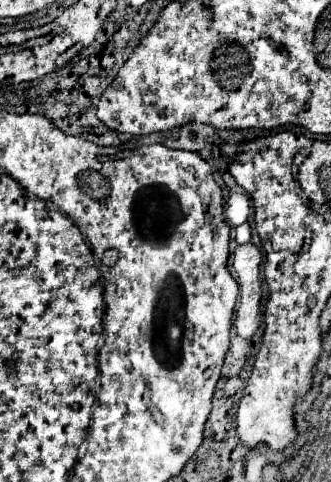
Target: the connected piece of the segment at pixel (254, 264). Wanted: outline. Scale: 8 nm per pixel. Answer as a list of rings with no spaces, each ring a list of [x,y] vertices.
[[[246,243],[238,245],[234,251],[234,271],[238,275],[240,287],[240,305],[236,311],[236,331],[242,339],[252,339],[260,327],[262,315],[262,275],[260,275],[262,253],[256,245]]]

